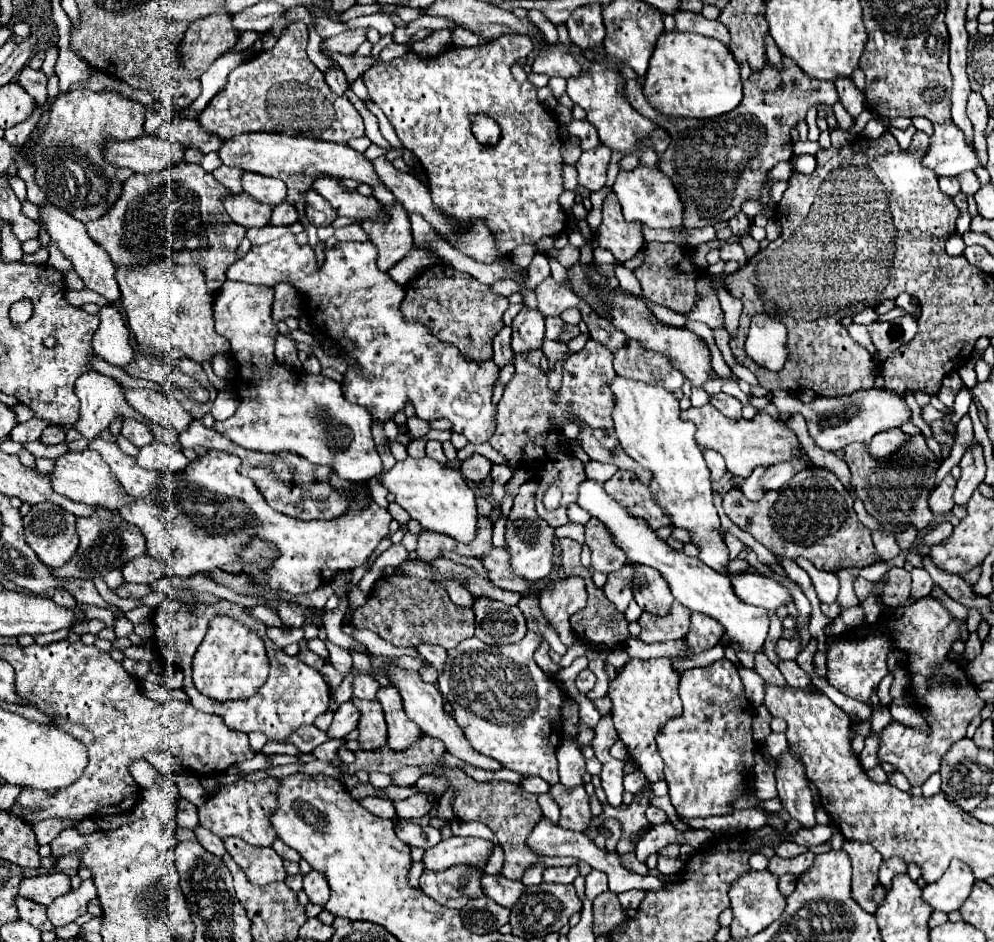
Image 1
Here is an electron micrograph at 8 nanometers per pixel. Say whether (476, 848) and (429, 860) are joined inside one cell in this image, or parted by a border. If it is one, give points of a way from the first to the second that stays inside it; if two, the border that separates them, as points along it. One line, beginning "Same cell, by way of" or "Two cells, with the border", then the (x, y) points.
Same cell, by way of (452, 853)

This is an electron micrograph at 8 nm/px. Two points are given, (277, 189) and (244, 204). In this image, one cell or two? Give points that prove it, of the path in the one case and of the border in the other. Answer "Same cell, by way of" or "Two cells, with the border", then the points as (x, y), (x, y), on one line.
Two cells, with the border (243, 192), (246, 192), (248, 195), (251, 195), (254, 199), (256, 199), (256, 201), (259, 201), (260, 203), (267, 203), (273, 206)

